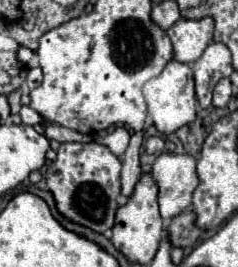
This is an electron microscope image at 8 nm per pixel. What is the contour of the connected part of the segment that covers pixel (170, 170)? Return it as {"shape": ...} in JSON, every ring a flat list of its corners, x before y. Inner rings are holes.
{"shape":[[159,154,151,174,159,186,161,216,173,218,191,206,197,180,197,158,191,154]]}

